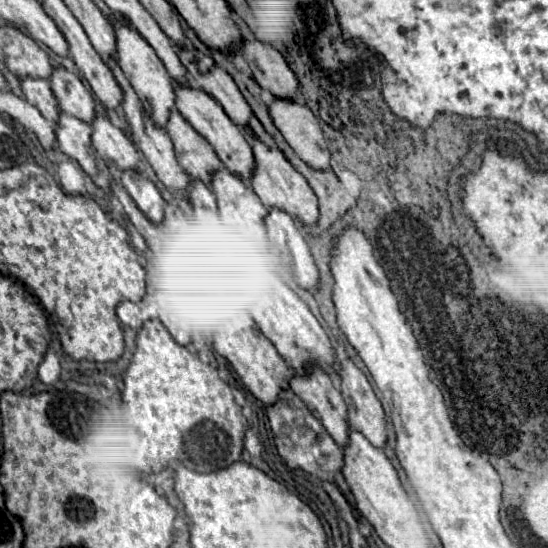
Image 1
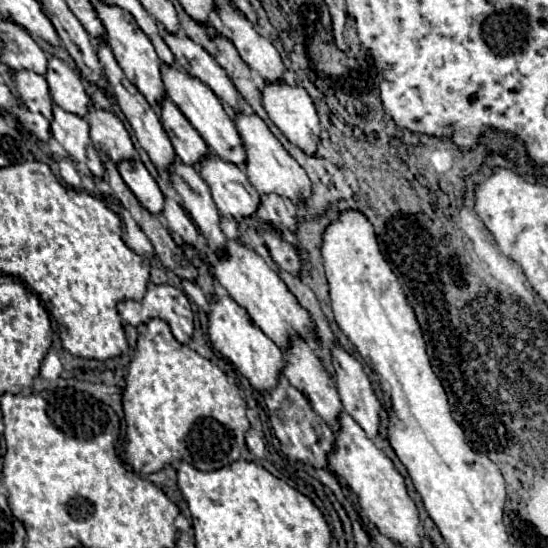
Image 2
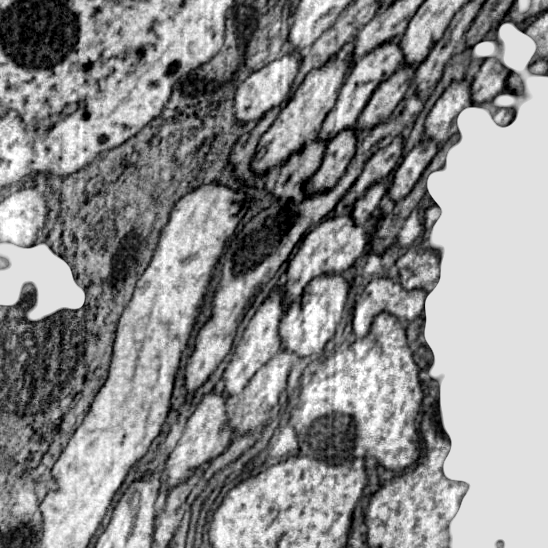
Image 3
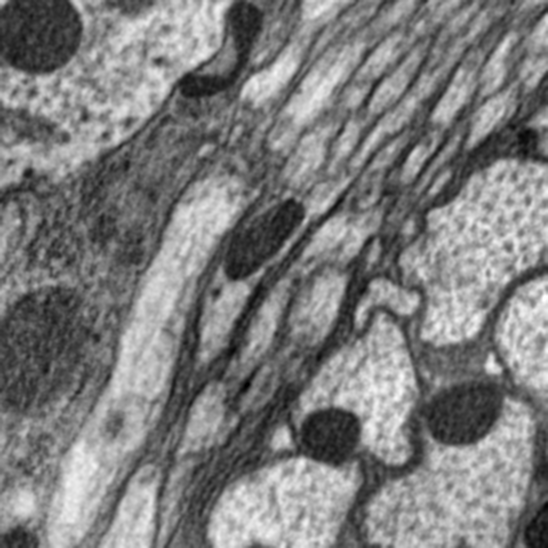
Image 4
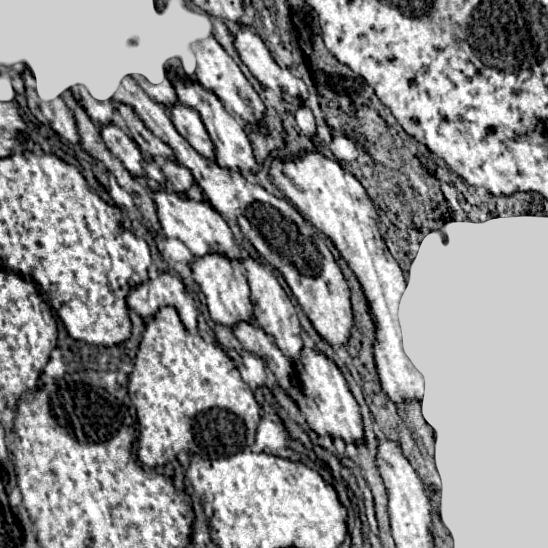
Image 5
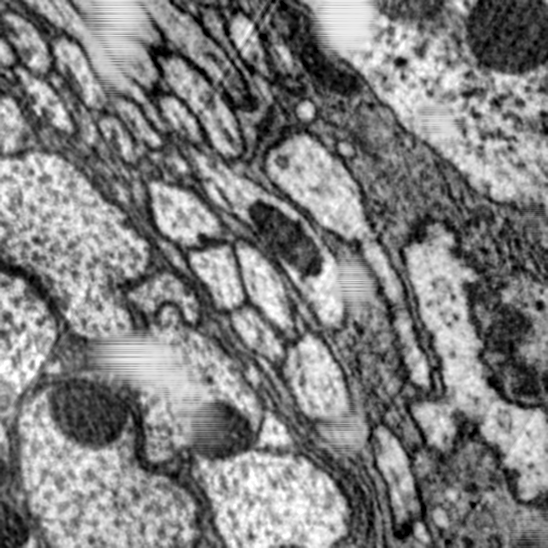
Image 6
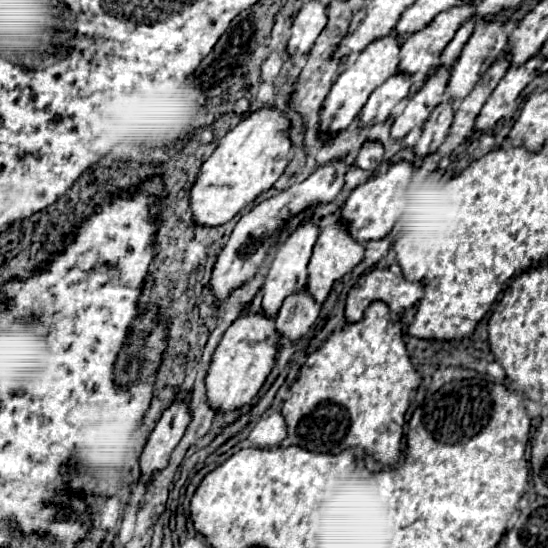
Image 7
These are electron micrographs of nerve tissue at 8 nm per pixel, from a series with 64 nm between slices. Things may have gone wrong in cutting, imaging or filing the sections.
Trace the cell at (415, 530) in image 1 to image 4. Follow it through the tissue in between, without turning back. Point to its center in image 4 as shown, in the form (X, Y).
(210, 422)

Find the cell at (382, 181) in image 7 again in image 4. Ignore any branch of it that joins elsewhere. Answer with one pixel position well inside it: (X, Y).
(337, 241)

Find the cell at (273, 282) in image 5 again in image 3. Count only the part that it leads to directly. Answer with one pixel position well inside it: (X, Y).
(260, 341)

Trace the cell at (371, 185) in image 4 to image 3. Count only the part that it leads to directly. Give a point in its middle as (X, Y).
(363, 207)

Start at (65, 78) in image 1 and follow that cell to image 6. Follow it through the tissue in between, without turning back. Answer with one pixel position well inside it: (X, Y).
(33, 51)

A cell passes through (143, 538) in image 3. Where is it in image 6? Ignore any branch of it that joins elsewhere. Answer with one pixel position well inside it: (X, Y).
(392, 460)

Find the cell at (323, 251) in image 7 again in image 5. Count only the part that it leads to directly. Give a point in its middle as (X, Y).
(223, 281)

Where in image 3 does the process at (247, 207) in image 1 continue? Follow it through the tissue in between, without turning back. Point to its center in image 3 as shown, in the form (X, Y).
(340, 149)

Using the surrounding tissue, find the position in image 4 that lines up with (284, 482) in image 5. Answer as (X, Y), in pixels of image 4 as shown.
(263, 482)

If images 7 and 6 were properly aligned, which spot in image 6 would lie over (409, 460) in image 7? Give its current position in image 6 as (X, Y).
(138, 460)

